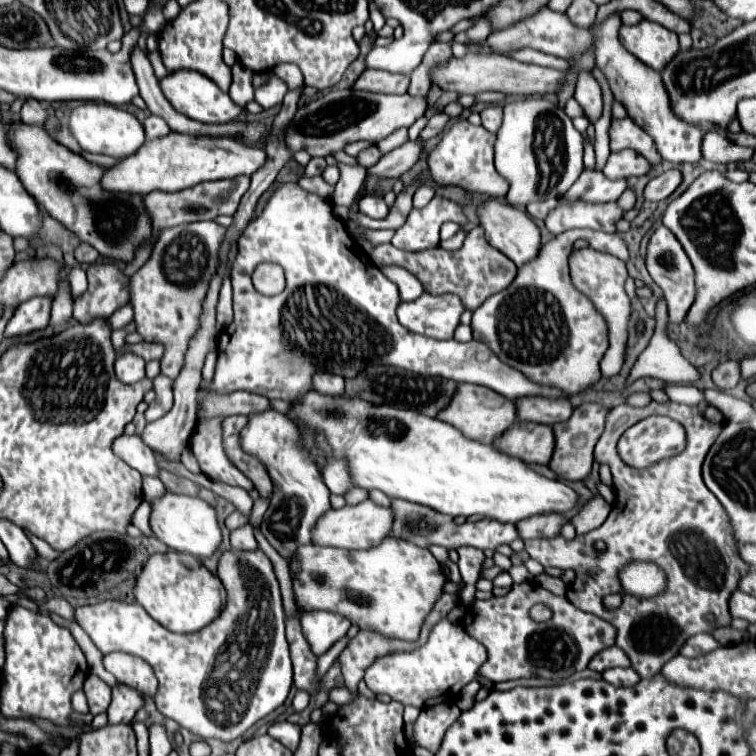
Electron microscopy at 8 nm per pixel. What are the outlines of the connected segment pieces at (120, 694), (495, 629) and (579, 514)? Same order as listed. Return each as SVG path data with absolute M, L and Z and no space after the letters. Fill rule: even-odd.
M116 683L112 687L112 703L108 707L110 723L130 723L140 707L144 707L144 693L130 687Z
M534 581L512 585L510 593L504 597L476 601L472 607L468 607L462 627L470 637L486 647L488 659L480 667L478 675L490 679L492 683L520 677L562 681L576 671L584 671L596 653L612 647L616 641L616 627L612 623L576 609L566 597L556 597ZM538 603L552 611L548 621L538 623L530 617L530 609Z
M594 495L592 499L588 499L586 503L582 503L582 505L578 507L578 511L576 511L576 515L570 519L570 523L574 525L576 533L582 535L582 533L592 531L594 527L600 527L600 525L606 521L608 513L610 513L610 505L608 505L602 497Z

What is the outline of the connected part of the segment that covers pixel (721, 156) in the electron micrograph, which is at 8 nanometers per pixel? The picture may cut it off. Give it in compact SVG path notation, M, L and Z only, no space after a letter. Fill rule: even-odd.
M704 133L702 155L704 155L704 159L708 159L712 163L726 165L726 163L748 161L754 155L754 149L730 143L726 137L722 137L718 133Z

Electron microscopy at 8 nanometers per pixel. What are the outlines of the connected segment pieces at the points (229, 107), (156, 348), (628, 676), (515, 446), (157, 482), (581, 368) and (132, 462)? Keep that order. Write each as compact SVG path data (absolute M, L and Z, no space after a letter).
M186 69L172 71L172 73L168 73L166 77L160 79L160 89L162 89L164 97L170 101L170 105L178 113L182 113L182 115L186 115L186 117L190 117L194 121L202 121L202 123L230 123L242 111L242 107L238 107L238 105L234 105L230 101L228 93L222 93L218 89L218 85L214 85L212 79L208 79L206 75L202 75L198 71L190 71L190 69L188 71Z
M138 343L138 345L132 345L132 351L138 353L144 361L152 361L152 359L160 359L164 355L164 345L160 343Z
M620 667L608 669L608 671L602 673L602 677L604 677L604 681L608 681L614 687L634 687L640 681L640 675L632 667L628 667L628 669L620 669Z
M516 421L492 443L494 449L526 463L546 465L554 451L552 427L528 421Z
M143 476L142 492L144 494L144 500L151 502L164 495L166 488L159 478Z
M570 229L566 233L560 233L540 247L538 257L534 257L530 263L526 263L518 269L516 279L504 291L490 295L472 313L472 323L470 323L474 339L486 343L488 349L500 361L504 361L506 365L524 373L524 377L528 377L532 383L562 389L562 393L570 395L570 397L586 391L600 379L600 359L604 357L606 349L610 347L608 325L606 325L604 317L594 309L592 301L588 301L586 295L578 293L578 289L574 289L570 285L566 261L568 261L568 255L570 255L576 239L584 239L591 248L616 255L622 261L628 259L626 243L616 233L600 233L600 231L590 231L590 229Z
M118 435L112 443L112 451L116 457L144 475L158 475L160 471L152 457L152 449L138 435Z

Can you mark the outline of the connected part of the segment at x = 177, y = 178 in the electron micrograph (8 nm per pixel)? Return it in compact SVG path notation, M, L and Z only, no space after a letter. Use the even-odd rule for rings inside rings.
M170 131L166 137L148 139L136 153L120 159L108 167L100 179L102 189L114 193L152 193L152 191L180 191L202 181L232 179L236 175L252 175L266 163L264 149L244 145L232 137L194 137L188 133Z

